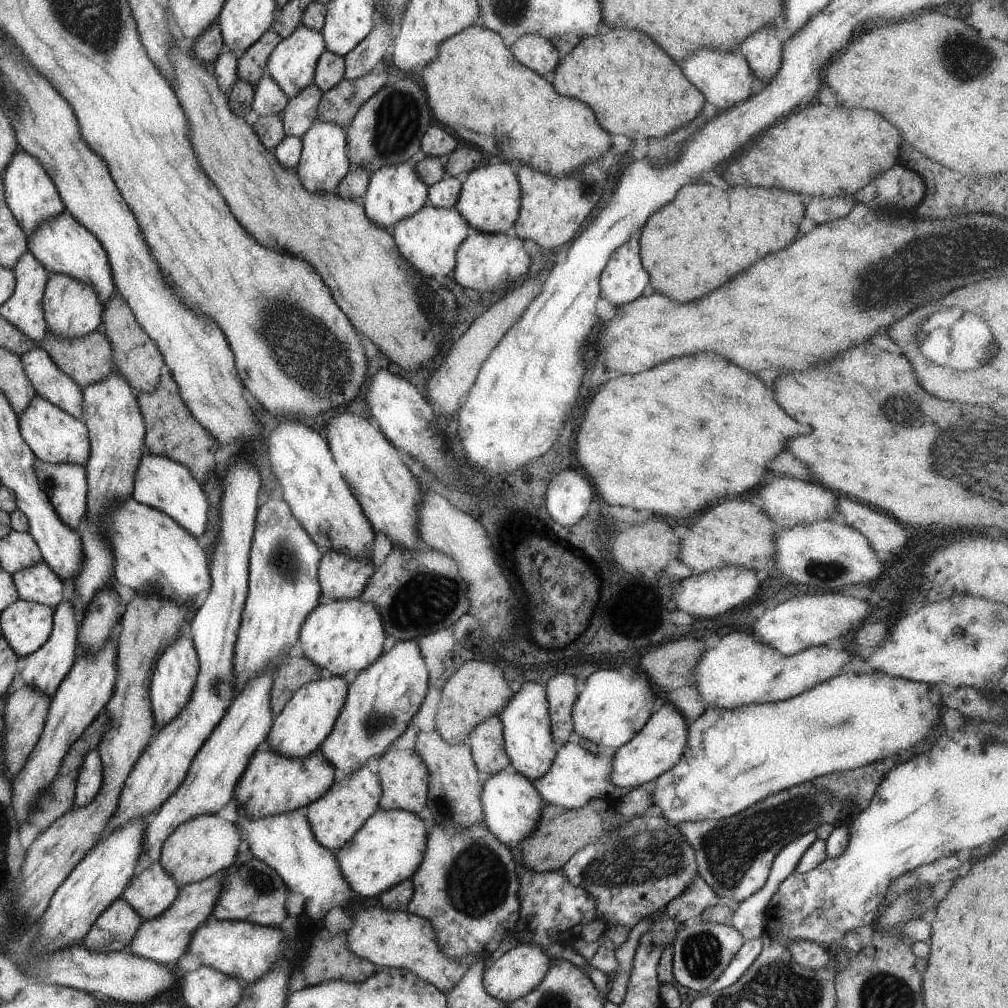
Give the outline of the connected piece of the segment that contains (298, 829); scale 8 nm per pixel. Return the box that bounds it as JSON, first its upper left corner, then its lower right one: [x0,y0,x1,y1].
[236,807,352,920]

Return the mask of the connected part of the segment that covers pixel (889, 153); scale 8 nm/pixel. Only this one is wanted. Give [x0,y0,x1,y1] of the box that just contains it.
[723,101,902,197]

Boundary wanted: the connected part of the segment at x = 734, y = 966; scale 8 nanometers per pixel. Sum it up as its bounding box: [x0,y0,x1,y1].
[707,939,763,992]

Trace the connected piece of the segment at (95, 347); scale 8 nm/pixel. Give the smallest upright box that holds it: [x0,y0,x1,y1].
[40,329,115,389]

